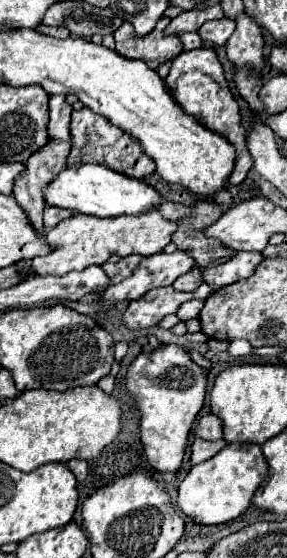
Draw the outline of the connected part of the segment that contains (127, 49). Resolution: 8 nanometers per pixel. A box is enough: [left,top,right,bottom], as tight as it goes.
[113,18,183,70]

